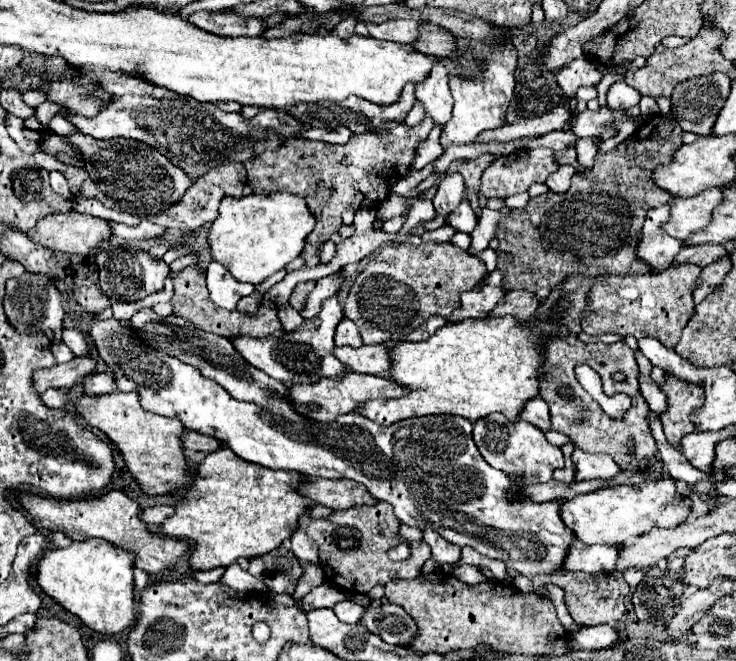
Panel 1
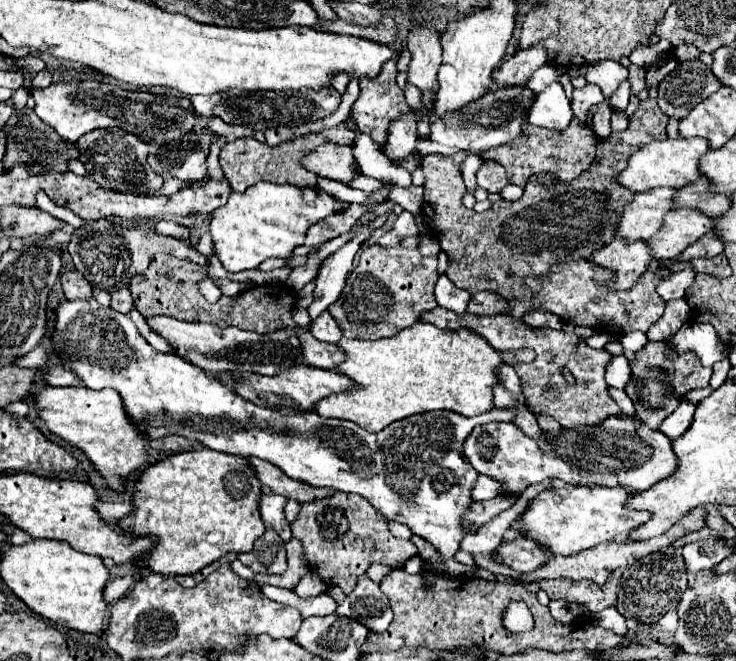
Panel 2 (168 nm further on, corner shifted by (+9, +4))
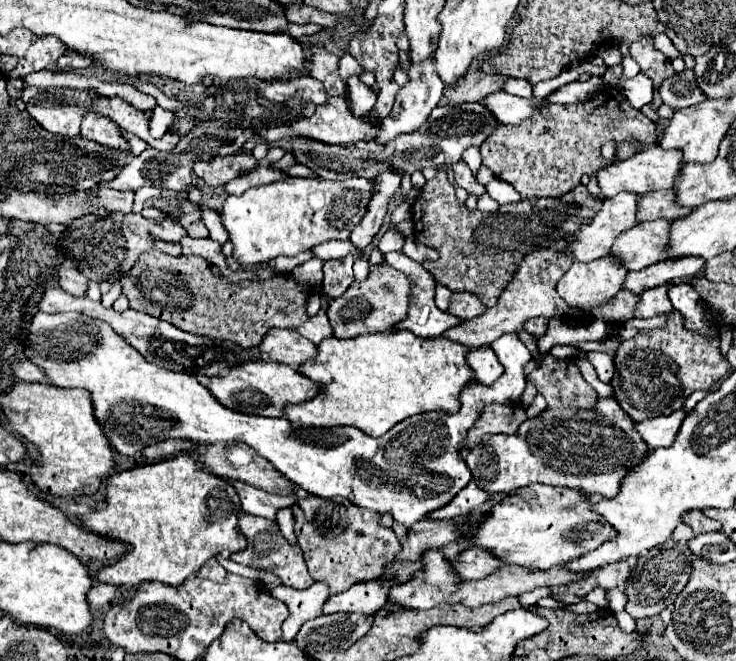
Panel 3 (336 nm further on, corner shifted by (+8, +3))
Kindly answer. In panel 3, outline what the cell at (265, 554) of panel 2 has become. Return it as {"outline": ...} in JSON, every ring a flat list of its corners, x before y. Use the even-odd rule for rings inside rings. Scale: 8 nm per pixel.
{"outline":[[240,511,238,513,238,529,246,537,246,549,238,551,238,553,232,553,230,555,232,561,236,561,240,565,250,565,250,567,256,567,256,569,274,571,282,579,284,585,294,587,294,589,306,589,306,587,314,583,312,577,306,571,306,563,302,559,300,547,290,545,284,539,284,535,280,533,280,529,278,529,278,525,274,521,268,521,264,517,254,517,254,515,248,515,246,511]]}

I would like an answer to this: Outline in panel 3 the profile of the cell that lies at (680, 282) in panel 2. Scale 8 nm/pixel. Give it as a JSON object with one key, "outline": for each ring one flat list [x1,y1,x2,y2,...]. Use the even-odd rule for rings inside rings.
{"outline":[[662,285,656,289,648,289,640,295,640,301,634,309,634,317,636,319,648,319,648,317,656,317,656,315,666,315,672,311,672,305,668,301,668,289,670,285]]}

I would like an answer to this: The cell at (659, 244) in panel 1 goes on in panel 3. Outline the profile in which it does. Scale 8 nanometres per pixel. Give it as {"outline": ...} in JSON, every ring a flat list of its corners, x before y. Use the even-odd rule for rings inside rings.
{"outline":[[602,257,602,259,596,259,596,261,584,263,584,265,572,263,572,267,562,275,560,283,556,285,556,291,566,301,566,305,570,309,578,309,578,311,588,313,596,307,602,307,604,301,610,301,622,289,626,273,628,271,624,267,620,267,620,263,612,257]]}

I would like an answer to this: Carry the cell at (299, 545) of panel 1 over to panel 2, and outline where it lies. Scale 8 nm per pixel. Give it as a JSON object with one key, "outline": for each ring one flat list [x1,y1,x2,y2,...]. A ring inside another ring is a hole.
{"outline":[[263,494,259,500,259,508,261,508,261,516,267,528,273,528,283,542,289,542,293,538,289,522,285,520,283,508,285,508,287,498,279,496,279,494]]}

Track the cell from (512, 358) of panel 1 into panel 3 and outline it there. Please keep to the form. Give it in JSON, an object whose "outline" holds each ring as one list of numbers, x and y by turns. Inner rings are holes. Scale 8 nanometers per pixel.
{"outline":[[372,333,360,335,354,339,324,339,316,345,318,353,306,363,298,367,298,373,308,377,318,385,318,395,310,401,286,405,284,415,292,423,294,429,300,427,338,427,338,425,352,425,362,429,366,435,382,437,388,429,396,423,428,411,444,411,456,413,460,409,460,389,472,379,472,369,466,363,466,349,456,345,454,341,446,341,444,337,438,339,422,339,414,333]]}

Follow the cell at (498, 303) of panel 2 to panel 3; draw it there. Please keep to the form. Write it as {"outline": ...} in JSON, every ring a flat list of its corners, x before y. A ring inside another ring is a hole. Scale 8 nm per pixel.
{"outline":[[452,293,450,297,450,305,448,305,448,313,460,317,460,319,474,319,480,313,484,313,486,307,480,305,480,301,472,295,472,293]]}

